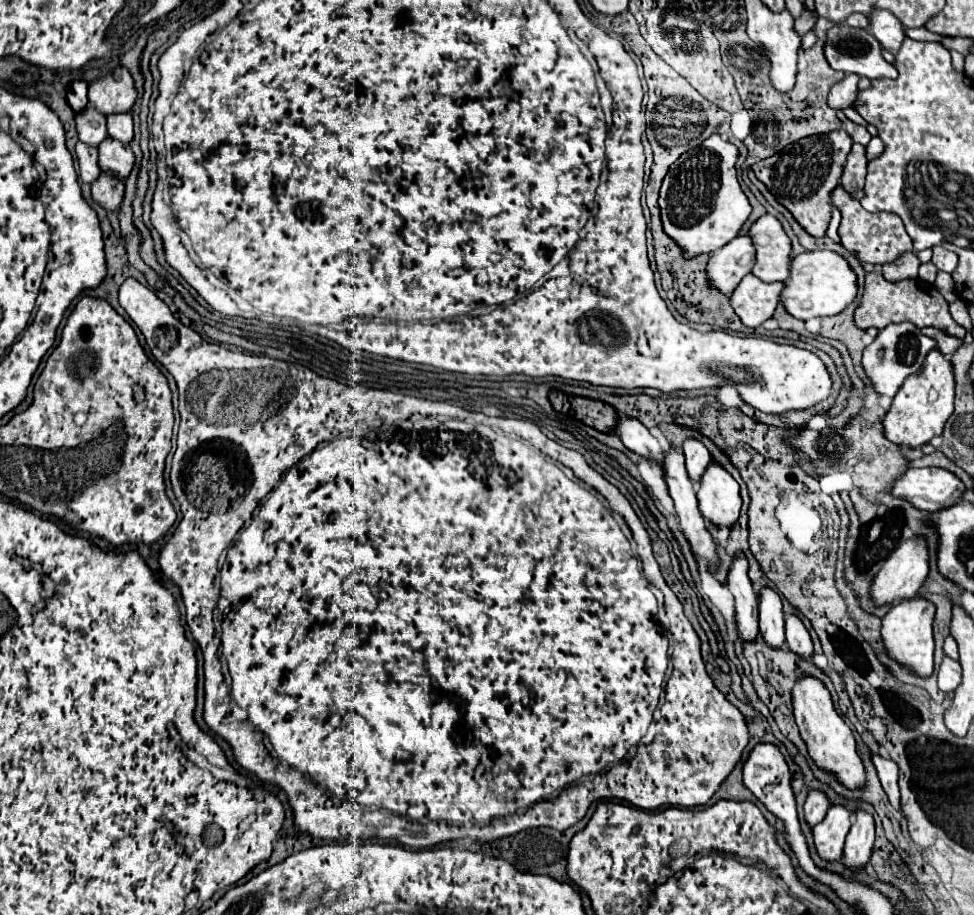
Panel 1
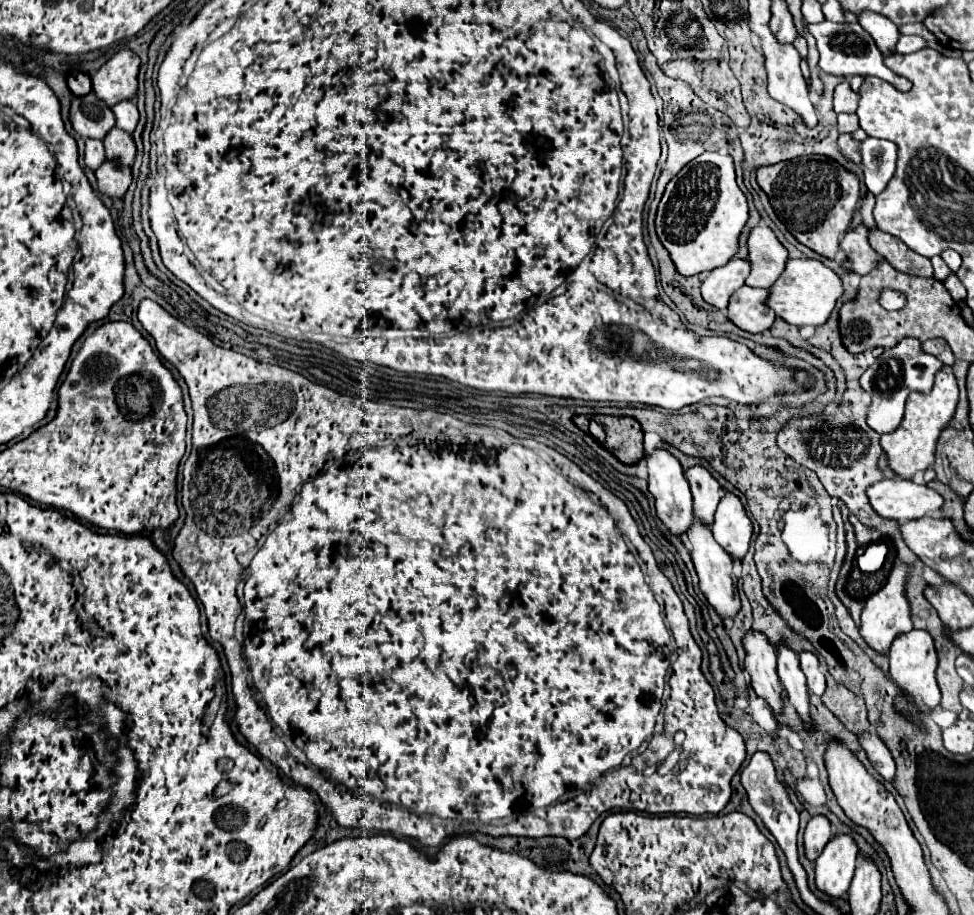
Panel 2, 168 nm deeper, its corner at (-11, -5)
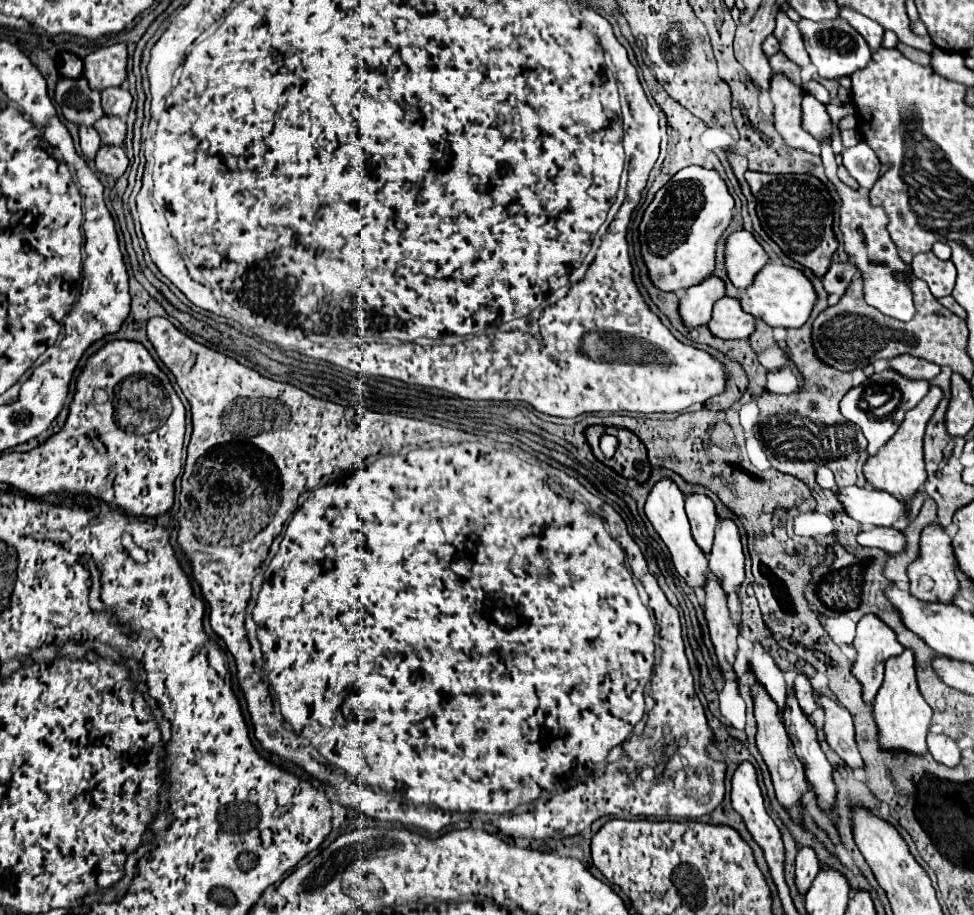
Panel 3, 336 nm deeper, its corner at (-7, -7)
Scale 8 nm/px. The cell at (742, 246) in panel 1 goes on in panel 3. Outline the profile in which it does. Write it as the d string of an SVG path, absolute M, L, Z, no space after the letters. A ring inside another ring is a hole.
M709 276L701 284L679 294L679 316L683 326L699 328L711 320L713 304L725 296L725 282Z

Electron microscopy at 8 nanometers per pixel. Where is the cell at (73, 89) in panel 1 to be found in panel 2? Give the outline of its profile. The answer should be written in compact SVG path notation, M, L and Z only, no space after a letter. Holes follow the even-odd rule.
M83 72L69 74L67 82L69 82L69 88L71 88L71 92L75 96L85 96L87 92L91 92L91 78L87 74L83 74Z

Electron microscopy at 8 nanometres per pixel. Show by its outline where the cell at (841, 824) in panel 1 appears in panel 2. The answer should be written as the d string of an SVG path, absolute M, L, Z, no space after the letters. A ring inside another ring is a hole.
M837 834L815 860L817 888L831 898L841 898L851 884L859 848L851 834Z

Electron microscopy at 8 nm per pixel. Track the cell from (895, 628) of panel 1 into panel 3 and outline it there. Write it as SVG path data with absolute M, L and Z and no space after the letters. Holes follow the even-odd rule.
M905 650L901 656L889 658L885 664L885 680L879 688L879 694L873 702L873 718L879 732L879 748L881 750L897 750L897 752L909 752L909 754L927 754L925 736L931 724L933 710L923 700L917 680L915 680L915 660L913 652Z

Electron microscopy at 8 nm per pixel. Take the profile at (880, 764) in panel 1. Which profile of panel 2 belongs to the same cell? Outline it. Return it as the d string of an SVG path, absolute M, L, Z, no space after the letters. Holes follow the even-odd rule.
M875 732L869 734L859 734L859 744L865 748L871 764L875 766L875 770L887 780L893 782L895 780L895 762L893 756L889 754L889 748L885 746L885 742L881 742L881 738Z

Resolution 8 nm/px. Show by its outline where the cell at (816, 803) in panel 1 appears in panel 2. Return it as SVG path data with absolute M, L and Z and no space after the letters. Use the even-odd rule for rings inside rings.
M821 814L813 816L813 818L809 820L809 824L807 824L807 828L805 828L805 838L803 838L807 858L809 858L809 860L815 860L815 858L823 852L823 848L825 848L825 844L829 842L831 836L833 836L833 834L831 834L831 824L829 824L829 820L827 820L825 816L821 816Z

